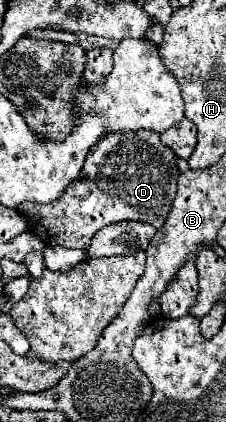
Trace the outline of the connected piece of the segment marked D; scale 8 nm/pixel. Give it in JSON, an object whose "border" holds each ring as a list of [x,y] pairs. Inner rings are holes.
{"border":[[[152,130],[134,132],[108,132],[96,146],[90,148],[82,178],[52,204],[22,204],[18,210],[28,222],[28,230],[38,234],[46,246],[64,246],[86,250],[92,236],[116,222],[136,220],[162,228],[176,196],[176,154],[160,142]]]}

